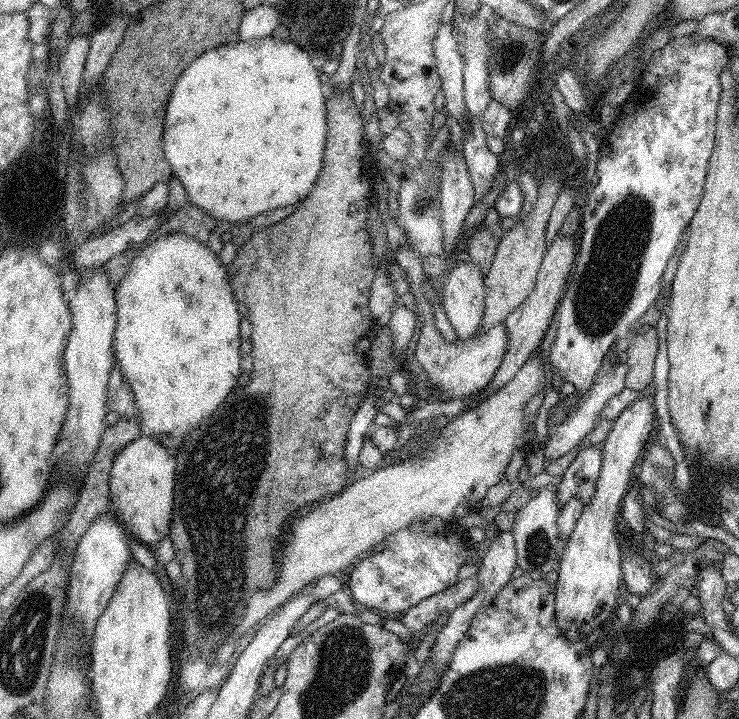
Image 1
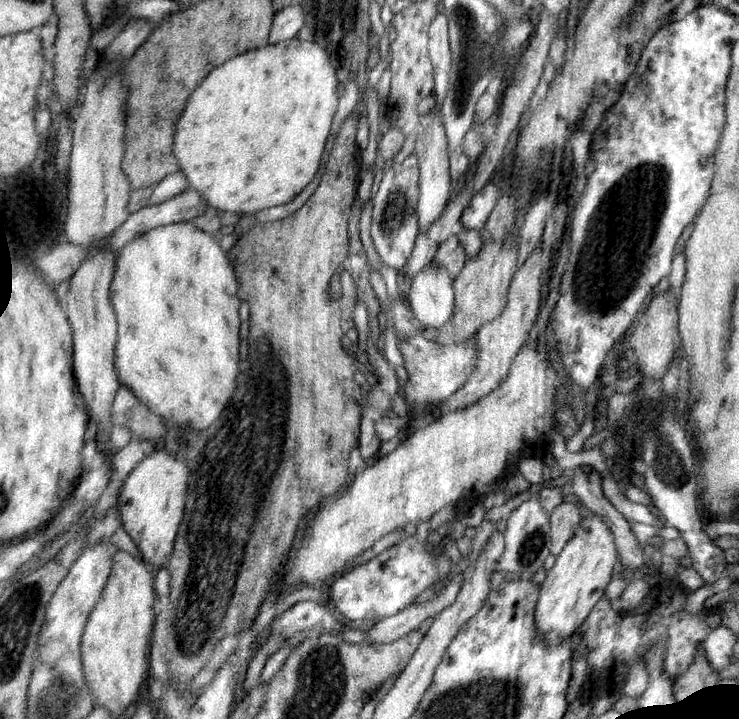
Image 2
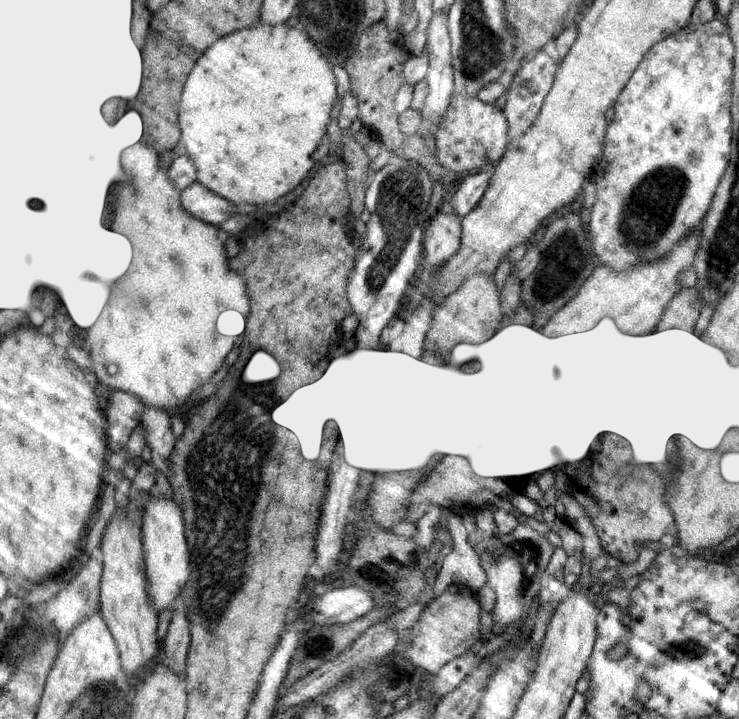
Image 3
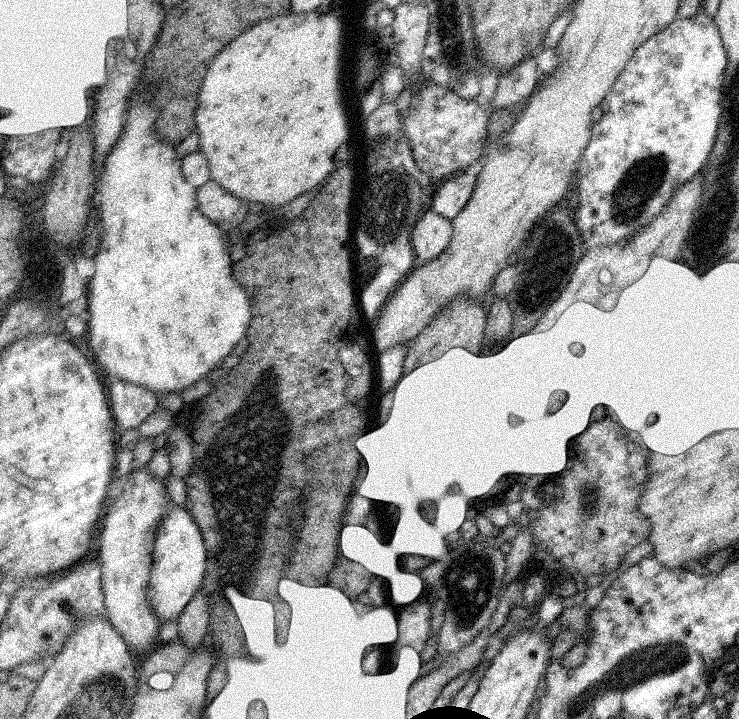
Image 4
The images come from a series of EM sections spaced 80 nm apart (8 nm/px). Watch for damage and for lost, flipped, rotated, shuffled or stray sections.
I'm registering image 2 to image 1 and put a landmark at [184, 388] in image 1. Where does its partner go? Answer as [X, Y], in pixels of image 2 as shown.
[198, 388]

